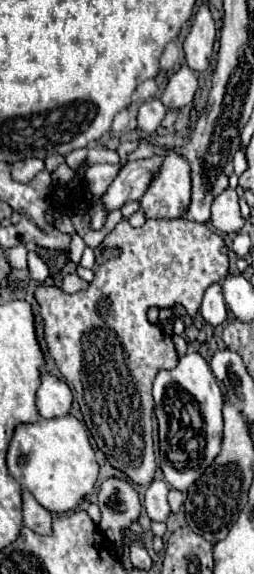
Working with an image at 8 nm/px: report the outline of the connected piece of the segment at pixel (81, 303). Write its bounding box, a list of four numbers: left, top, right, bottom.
[35,219,229,485]

